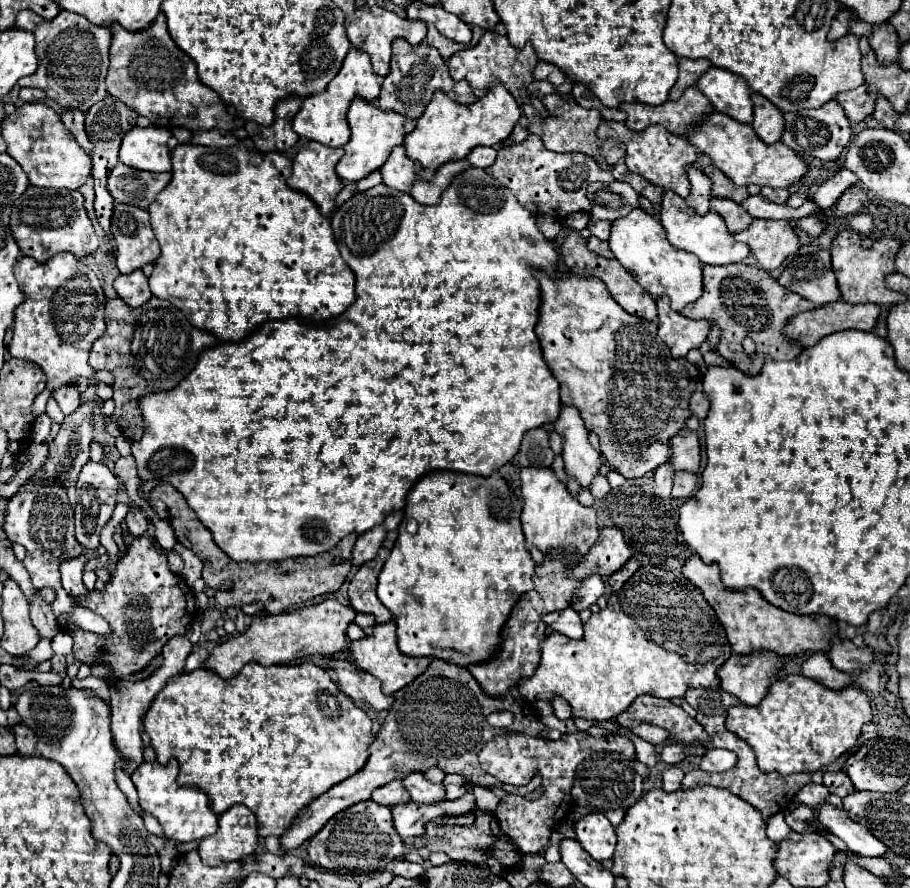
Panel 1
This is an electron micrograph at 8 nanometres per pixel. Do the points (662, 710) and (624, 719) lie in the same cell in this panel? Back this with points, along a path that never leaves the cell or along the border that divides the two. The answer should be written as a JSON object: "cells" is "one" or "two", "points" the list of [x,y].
{"cells":"one","points":[[643,711]]}

